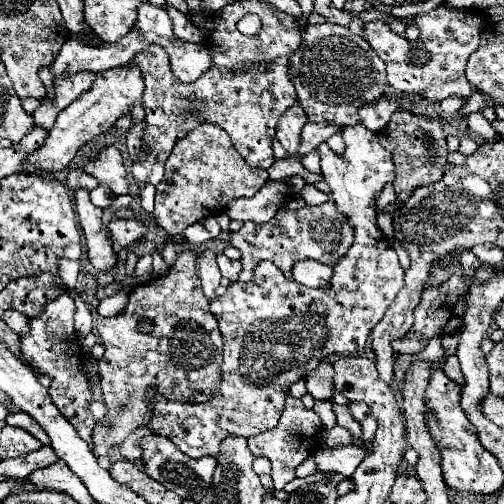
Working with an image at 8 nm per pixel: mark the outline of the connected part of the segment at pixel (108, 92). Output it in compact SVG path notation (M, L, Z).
M120 66L120 68L110 68L106 72L100 72L92 88L58 114L56 124L48 132L44 144L28 158L28 174L38 174L40 170L60 172L68 168L78 148L90 142L92 138L96 138L98 134L108 132L110 126L120 116L130 114L132 106L142 100L142 92L144 92L144 80L134 66Z

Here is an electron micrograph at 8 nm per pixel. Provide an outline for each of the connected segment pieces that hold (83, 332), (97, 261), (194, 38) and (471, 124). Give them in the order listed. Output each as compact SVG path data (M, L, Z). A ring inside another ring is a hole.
M72 288L70 290L72 292L72 296L74 296L74 300L76 300L76 316L74 316L74 330L76 330L76 334L82 338L82 336L88 336L90 332L92 332L92 312L90 312L90 308L82 302L82 298L76 294L76 290Z
M76 190L74 198L76 198L76 212L80 216L80 226L86 238L88 260L96 270L112 268L116 264L116 254L112 250L110 232L102 222L102 210L90 202L88 192L84 190Z
M164 4L164 10L168 12L168 16L172 18L172 26L174 26L174 36L178 40L184 40L184 42L202 42L204 40L204 34L200 28L196 28L188 16L184 16L180 10L176 10L174 6L168 6Z
M480 112L470 114L466 118L466 128L468 128L468 134L478 142L496 142L496 130Z

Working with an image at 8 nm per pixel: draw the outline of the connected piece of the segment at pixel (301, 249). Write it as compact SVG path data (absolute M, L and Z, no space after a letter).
M328 200L326 204L320 204L320 206L304 206L300 210L280 210L276 218L264 224L244 222L244 226L238 232L230 234L230 244L238 248L242 254L240 282L248 282L252 280L252 270L262 260L274 262L288 278L292 278L290 270L296 260L314 258L332 266L338 258L342 258L348 252L352 244L352 236L354 234L346 218L336 210L332 200Z

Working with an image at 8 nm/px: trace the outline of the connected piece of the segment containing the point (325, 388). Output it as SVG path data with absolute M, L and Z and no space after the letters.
M322 362L316 370L308 372L306 376L306 390L318 400L332 400L332 364Z

